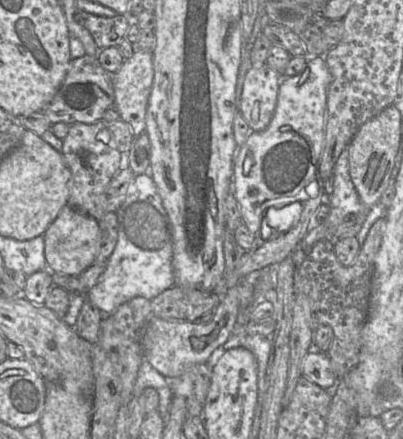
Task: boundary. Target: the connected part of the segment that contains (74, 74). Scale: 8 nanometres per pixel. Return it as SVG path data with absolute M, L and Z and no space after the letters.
M85 54L72 60L57 92L43 109L44 114L52 124L64 122L69 126L74 123L90 124L102 120L105 111L115 107L112 75L101 66L97 57Z

